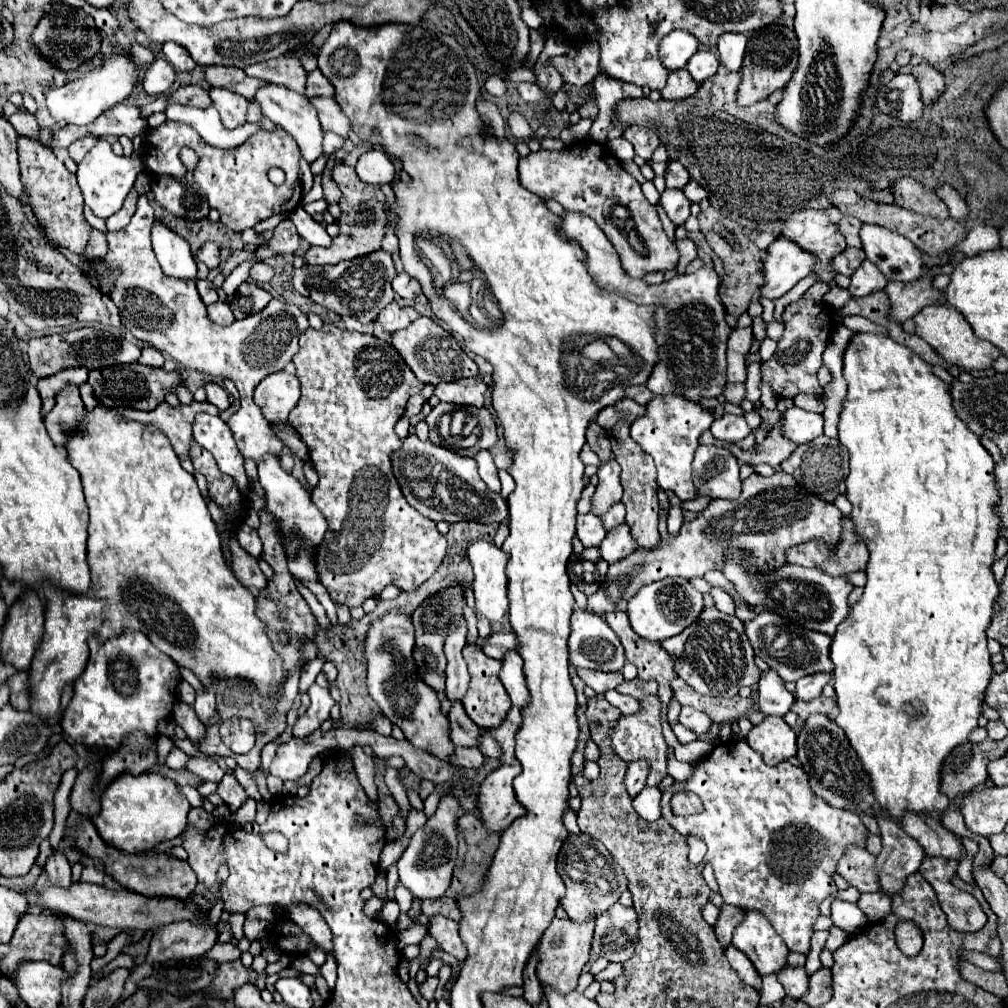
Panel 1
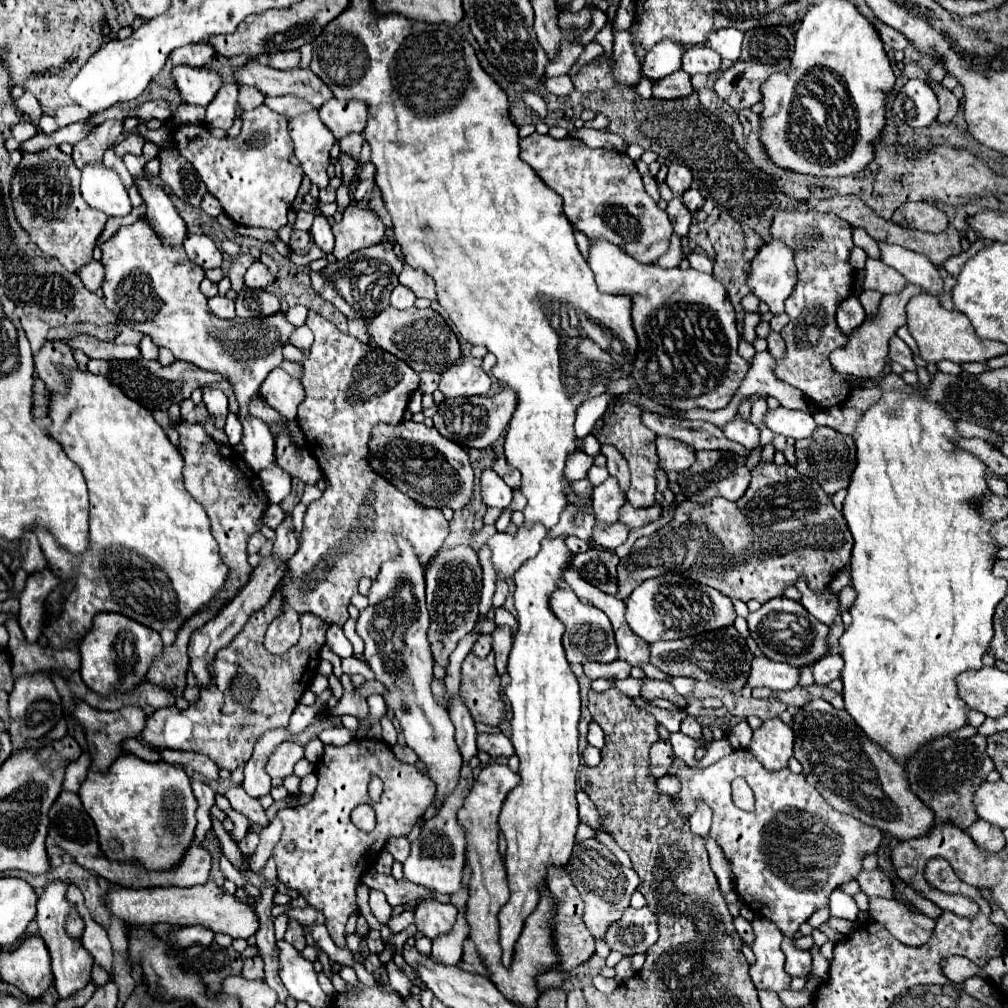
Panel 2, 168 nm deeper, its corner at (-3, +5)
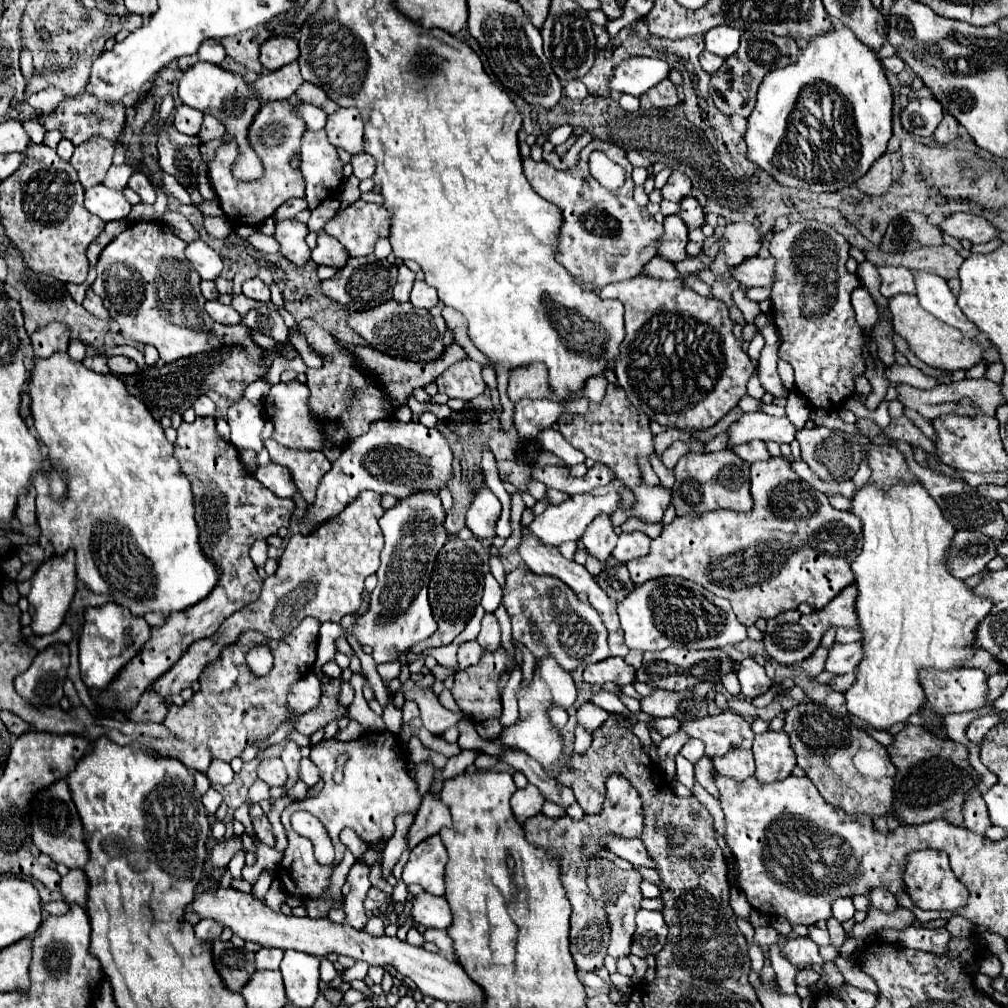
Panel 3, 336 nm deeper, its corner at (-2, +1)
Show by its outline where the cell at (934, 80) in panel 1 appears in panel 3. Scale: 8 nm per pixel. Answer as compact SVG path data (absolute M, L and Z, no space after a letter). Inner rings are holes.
M948 113L944 115L944 121L938 125L938 129L934 131L934 139L940 145L946 145L950 141L954 141L958 137L958 121L954 117L950 117Z

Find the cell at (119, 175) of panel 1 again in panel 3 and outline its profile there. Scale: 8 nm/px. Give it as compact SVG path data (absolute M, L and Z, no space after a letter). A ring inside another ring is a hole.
M104 185L88 189L84 205L92 215L98 215L106 223L116 219L126 219L132 209L132 205L126 201L126 197L120 191L112 191Z

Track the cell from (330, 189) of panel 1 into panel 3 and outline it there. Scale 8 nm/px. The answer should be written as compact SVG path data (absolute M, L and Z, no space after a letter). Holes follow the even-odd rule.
M354 175L348 177L346 183L344 183L344 187L342 187L342 191L340 191L340 195L338 195L338 199L340 199L340 201L348 201L348 203L358 201L358 199L360 199L358 183L360 183L360 181L358 181Z

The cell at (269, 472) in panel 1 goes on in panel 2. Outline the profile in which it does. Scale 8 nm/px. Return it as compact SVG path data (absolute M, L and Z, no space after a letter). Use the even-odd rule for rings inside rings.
M249 417L243 423L243 461L253 469L271 469L275 465L275 437L269 427L255 417Z

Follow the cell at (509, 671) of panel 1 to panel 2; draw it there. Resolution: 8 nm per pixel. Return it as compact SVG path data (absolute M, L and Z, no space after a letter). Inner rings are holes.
M503 625L503 627L497 627L491 635L493 635L493 653L495 653L497 673L503 677L507 675L507 657L513 647L513 633L507 625Z

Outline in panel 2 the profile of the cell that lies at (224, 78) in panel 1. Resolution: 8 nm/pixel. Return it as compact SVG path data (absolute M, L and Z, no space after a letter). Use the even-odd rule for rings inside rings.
M251 61L251 63L235 69L233 77L235 77L237 85L255 87L265 97L293 95L293 97L299 97L299 99L311 103L317 109L333 97L331 89L311 69L277 71L267 65L261 65L259 61Z

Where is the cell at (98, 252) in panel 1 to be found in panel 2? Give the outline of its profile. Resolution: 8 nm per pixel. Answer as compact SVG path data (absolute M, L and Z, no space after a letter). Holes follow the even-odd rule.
M91 259L91 263L87 263L87 267L83 267L83 271L79 271L79 277L81 277L81 281L85 283L87 289L97 291L101 287L101 281L103 281L103 265L101 265L101 261Z

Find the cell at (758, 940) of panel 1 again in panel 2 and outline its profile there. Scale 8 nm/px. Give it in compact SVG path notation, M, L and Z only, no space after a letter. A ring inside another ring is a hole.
M755 917L751 921L755 941L753 941L753 953L755 953L755 963L749 969L749 975L755 983L757 989L771 989L775 993L783 991L789 987L791 977L783 971L785 965L785 955L781 951L781 941L783 935L771 923L769 919Z

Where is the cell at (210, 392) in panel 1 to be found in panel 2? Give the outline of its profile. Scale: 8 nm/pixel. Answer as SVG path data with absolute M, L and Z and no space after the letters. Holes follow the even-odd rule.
M205 387L203 389L203 403L207 405L209 413L215 417L215 427L223 429L227 417L227 395L221 389Z

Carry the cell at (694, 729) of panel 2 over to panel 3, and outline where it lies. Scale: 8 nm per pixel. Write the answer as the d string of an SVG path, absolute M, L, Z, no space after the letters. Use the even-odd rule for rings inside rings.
M690 739L684 747L682 747L682 751L680 751L680 755L684 755L690 763L696 763L702 755L704 755L704 747L702 747L702 741L700 739Z

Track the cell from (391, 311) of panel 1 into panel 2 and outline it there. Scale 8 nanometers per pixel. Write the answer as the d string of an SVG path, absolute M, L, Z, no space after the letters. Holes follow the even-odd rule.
M397 285L395 289L393 289L393 293L391 293L391 307L395 307L395 309L409 309L409 307L413 307L413 303L415 303L415 295L407 289L407 287L403 287L403 285Z

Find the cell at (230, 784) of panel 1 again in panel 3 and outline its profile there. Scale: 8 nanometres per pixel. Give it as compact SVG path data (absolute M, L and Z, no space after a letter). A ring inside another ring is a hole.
M262 817L262 819L254 821L254 831L256 831L256 835L260 837L260 841L262 841L262 843L266 843L266 845L270 845L270 847L274 847L274 845L276 845L276 837L274 837L272 827L270 827L270 823L268 823L268 819L266 819L266 817Z

